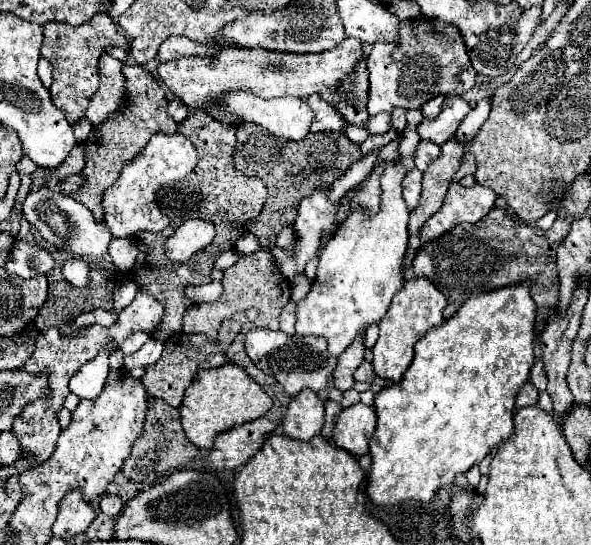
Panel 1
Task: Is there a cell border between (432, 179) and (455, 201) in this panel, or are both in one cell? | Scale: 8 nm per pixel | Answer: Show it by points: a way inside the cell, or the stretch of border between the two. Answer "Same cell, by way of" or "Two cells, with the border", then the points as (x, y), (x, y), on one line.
Two cells, with the border (421, 242), (419, 231), (423, 223), (440, 209), (452, 182)

